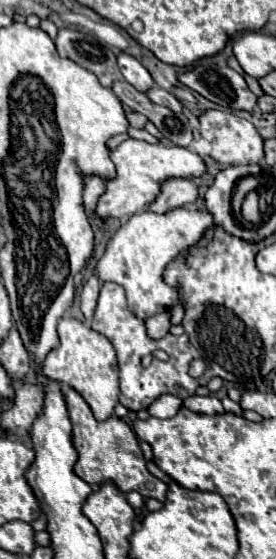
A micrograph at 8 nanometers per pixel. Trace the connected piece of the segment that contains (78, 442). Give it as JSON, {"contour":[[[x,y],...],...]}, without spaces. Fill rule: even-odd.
{"contour":[[[63,388],[63,396],[65,396],[65,404],[67,404],[67,412],[69,412],[69,420],[73,424],[73,434],[71,434],[71,442],[79,454],[73,470],[75,474],[85,480],[87,484],[105,484],[105,482],[113,482],[117,484],[117,488],[121,492],[131,492],[137,490],[143,498],[157,498],[157,500],[165,500],[167,496],[167,484],[163,484],[159,478],[155,478],[143,460],[143,452],[139,448],[137,436],[131,430],[131,426],[127,422],[123,422],[117,416],[111,416],[105,422],[97,422],[89,404],[83,400],[83,396],[73,390],[73,388]]]}

